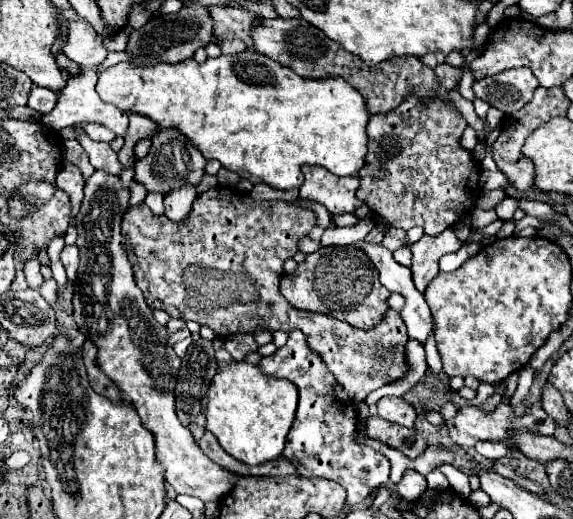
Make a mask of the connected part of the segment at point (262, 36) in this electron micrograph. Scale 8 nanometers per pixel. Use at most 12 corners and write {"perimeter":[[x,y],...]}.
{"perimeter":[[302,17],[264,19],[258,53],[308,79],[344,77],[370,115],[440,97],[488,147],[472,101],[418,57],[368,67]]}

